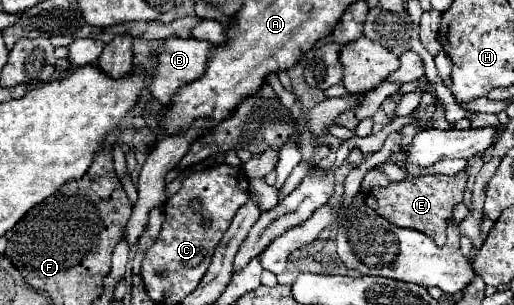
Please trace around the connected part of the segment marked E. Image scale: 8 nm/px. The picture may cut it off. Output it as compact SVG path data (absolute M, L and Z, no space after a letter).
M460 172L456 176L434 174L434 176L408 178L402 184L390 184L386 188L372 190L366 202L390 224L420 230L430 238L434 238L438 246L442 246L446 242L446 220L452 218L452 208L462 202L466 178L468 178L466 172Z

